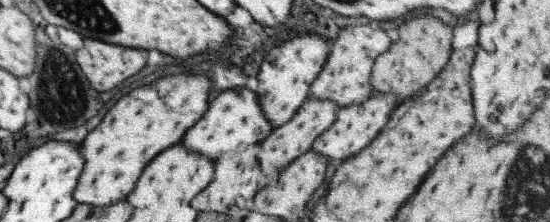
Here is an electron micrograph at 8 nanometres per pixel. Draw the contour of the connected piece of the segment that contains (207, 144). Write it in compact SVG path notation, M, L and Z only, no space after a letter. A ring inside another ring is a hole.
M242 85L222 91L212 97L208 103L208 110L186 132L182 142L186 146L186 152L192 150L192 154L200 154L202 158L208 158L214 162L222 156L258 144L259 141L266 138L271 129L269 120L260 108L255 92Z

